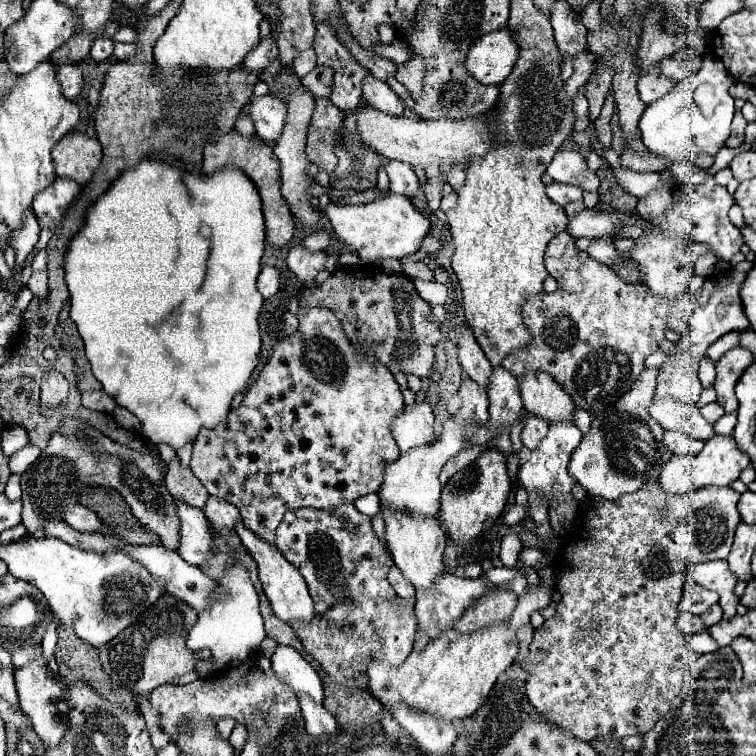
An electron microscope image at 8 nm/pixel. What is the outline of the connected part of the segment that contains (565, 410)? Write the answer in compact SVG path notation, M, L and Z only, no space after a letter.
M540 371L518 377L524 409L546 421L572 421L574 403L570 395L548 375Z

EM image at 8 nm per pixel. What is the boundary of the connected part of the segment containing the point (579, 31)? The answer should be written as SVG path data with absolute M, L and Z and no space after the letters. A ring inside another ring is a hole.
M558 1L554 5L550 21L554 27L554 35L556 35L556 43L560 47L560 53L564 55L562 79L566 81L574 73L572 57L587 49L587 29L578 17L578 13L566 1Z

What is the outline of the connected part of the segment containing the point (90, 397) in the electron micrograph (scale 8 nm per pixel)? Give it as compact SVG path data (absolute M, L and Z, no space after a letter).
M86 391L82 393L82 405L88 409L96 409L102 413L112 413L116 409L116 401L104 391Z

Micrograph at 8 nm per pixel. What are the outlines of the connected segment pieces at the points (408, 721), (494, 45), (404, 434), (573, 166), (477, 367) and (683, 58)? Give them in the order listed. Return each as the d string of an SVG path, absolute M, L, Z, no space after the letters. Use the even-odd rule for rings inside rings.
M394 705L392 709L394 719L406 729L420 745L420 749L428 755L440 755L446 751L448 745L454 741L454 729L450 723L434 717L426 711L416 711L406 705Z
M508 29L482 35L468 51L464 67L484 85L500 85L518 59L518 47Z
M428 399L404 405L404 411L392 421L392 435L402 453L412 447L428 445L436 439L434 435L434 415Z
M562 149L554 155L552 163L548 165L546 173L560 183L578 185L588 191L596 191L600 181L594 171L588 169L586 159L576 149Z
M466 327L458 339L458 361L468 377L472 377L478 385L486 387L488 375L492 373L492 365L486 359L482 347L476 343L470 327Z
M676 53L670 59L664 59L660 63L662 75L670 77L674 83L680 83L684 79L688 79L690 75L698 73L702 65L702 57L690 57L688 53Z

